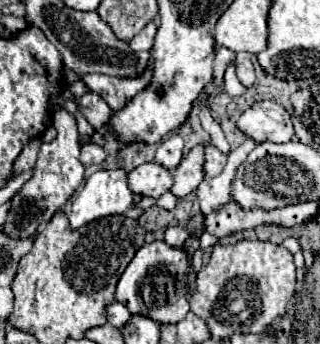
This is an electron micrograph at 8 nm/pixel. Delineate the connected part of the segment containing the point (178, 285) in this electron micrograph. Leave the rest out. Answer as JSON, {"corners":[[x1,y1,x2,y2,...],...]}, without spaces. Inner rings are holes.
{"corners":[[163,241,145,243,129,267,123,271,115,299,121,301,133,315,145,315,157,323,179,323,189,313,189,297,195,291,195,273,189,255,183,249,169,247]]}

